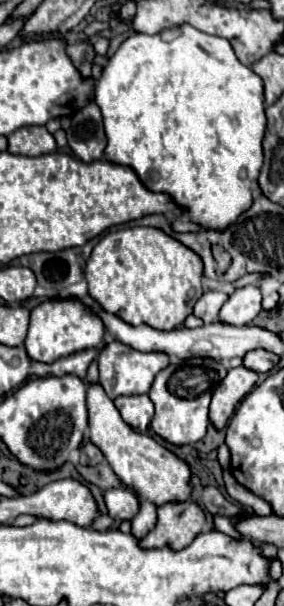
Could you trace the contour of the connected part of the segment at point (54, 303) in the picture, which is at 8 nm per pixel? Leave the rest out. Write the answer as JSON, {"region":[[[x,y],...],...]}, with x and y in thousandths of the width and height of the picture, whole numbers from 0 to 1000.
{"region":[[[183,490],[113,510],[106,543],[85,563],[85,576],[120,596],[183,599],[204,589],[232,589],[268,579],[345,573],[366,559],[366,550],[373,540],[359,526],[296,497],[268,490]]]}

